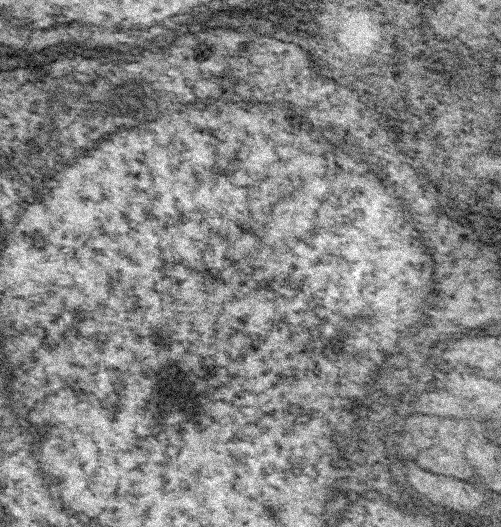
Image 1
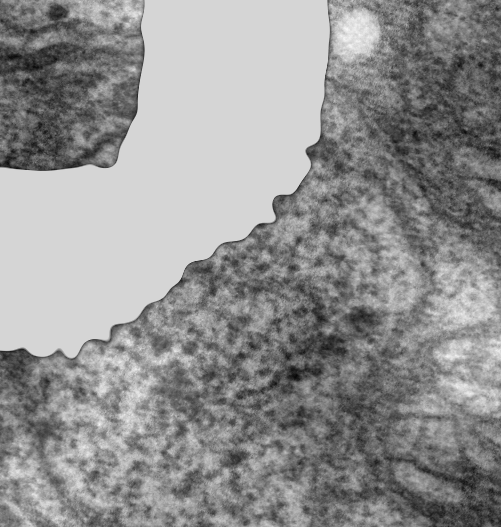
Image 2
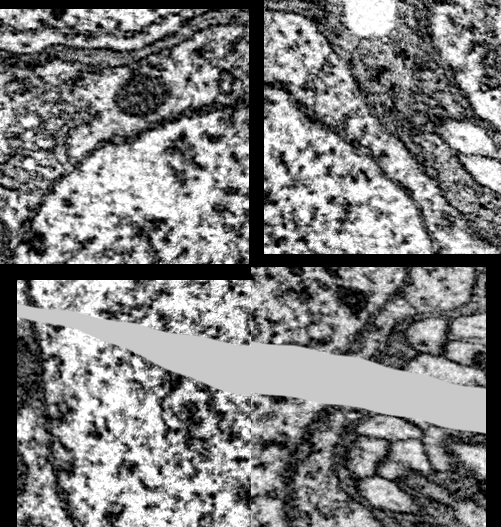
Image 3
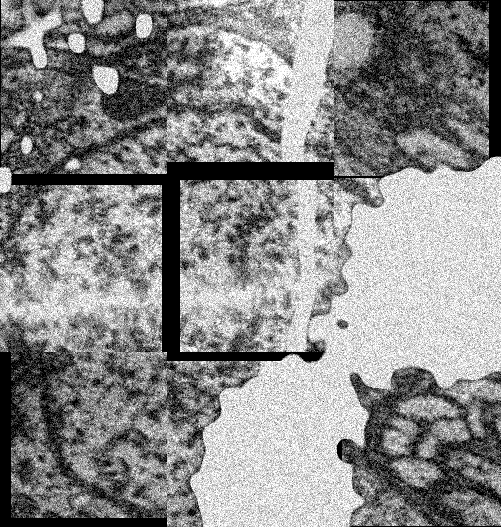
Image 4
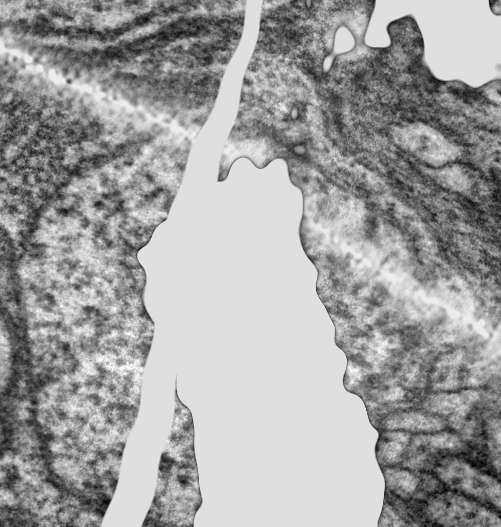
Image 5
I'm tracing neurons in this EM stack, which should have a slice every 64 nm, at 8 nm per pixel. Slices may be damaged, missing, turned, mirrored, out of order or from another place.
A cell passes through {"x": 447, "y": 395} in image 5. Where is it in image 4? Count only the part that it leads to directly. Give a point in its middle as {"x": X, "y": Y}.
{"x": 472, "y": 391}

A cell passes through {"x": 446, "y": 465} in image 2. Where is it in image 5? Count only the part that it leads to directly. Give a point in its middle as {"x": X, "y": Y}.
{"x": 424, "y": 445}

